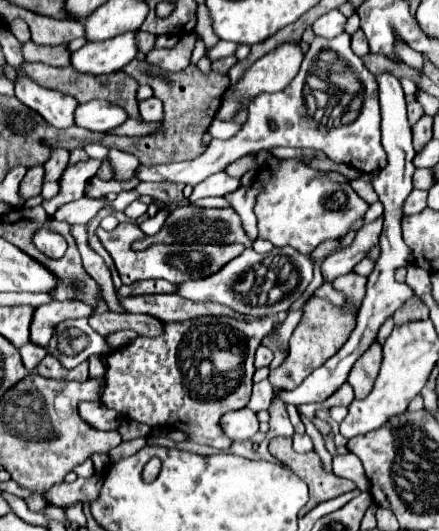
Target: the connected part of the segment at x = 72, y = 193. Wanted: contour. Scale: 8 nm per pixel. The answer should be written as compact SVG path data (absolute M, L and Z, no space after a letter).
M84 160L84 162L78 162L78 164L68 166L62 172L60 180L58 180L60 192L52 200L44 200L42 202L46 214L52 216L62 204L82 198L88 180L98 172L98 168L100 168L100 160Z

